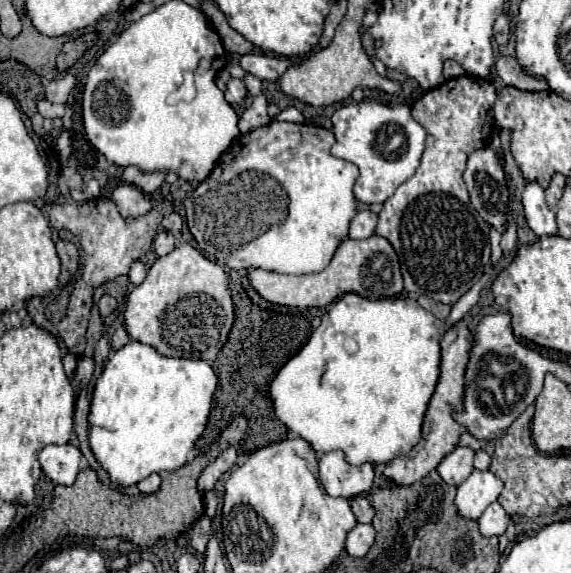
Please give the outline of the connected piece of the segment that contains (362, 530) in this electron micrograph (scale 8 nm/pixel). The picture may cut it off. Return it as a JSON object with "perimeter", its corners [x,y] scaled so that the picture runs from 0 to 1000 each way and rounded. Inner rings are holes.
{"perimeter":[[[622,916],[604,944],[604,958],[618,972],[636,972],[650,958],[657,941],[657,923],[653,916]]]}

